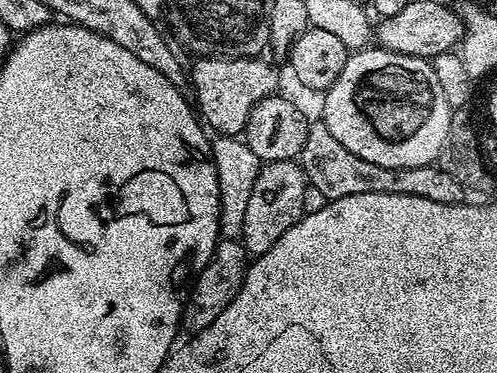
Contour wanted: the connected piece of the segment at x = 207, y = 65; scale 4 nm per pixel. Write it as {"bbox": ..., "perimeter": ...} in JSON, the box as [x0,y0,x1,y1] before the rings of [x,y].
{"bbox":[188,56,278,136],"perimeter":[[[198,56],[193,59],[194,67],[189,67],[188,82],[194,85],[193,101],[196,103],[197,113],[201,121],[218,136],[238,136],[246,129],[246,121],[252,112],[252,108],[260,100],[271,97],[278,86],[278,74],[262,62],[261,57],[256,58],[223,58],[221,56]]]}

